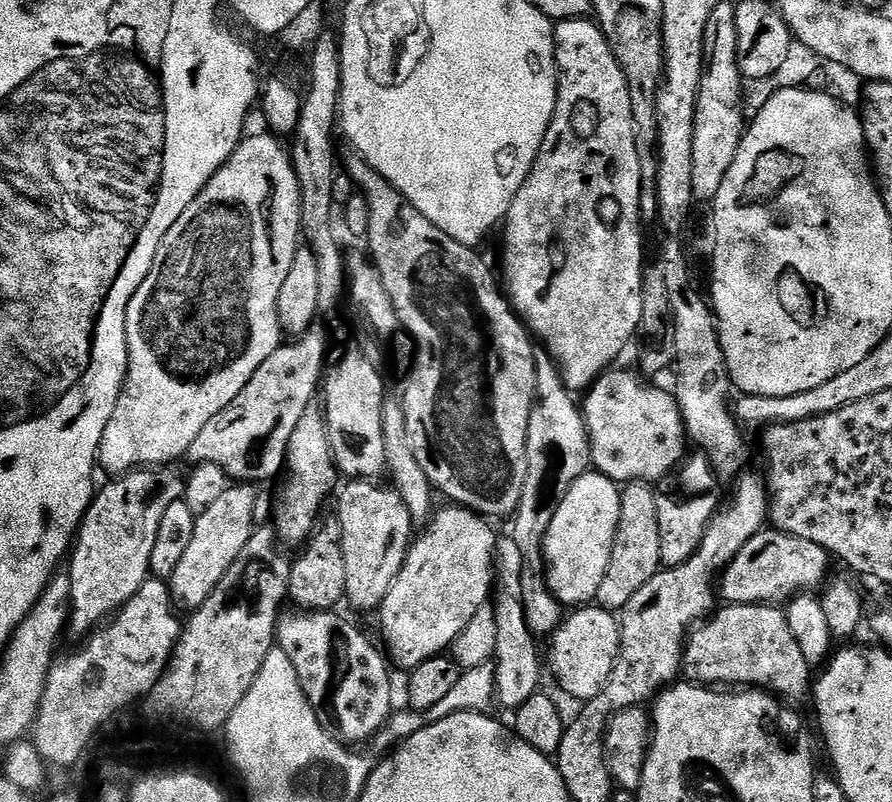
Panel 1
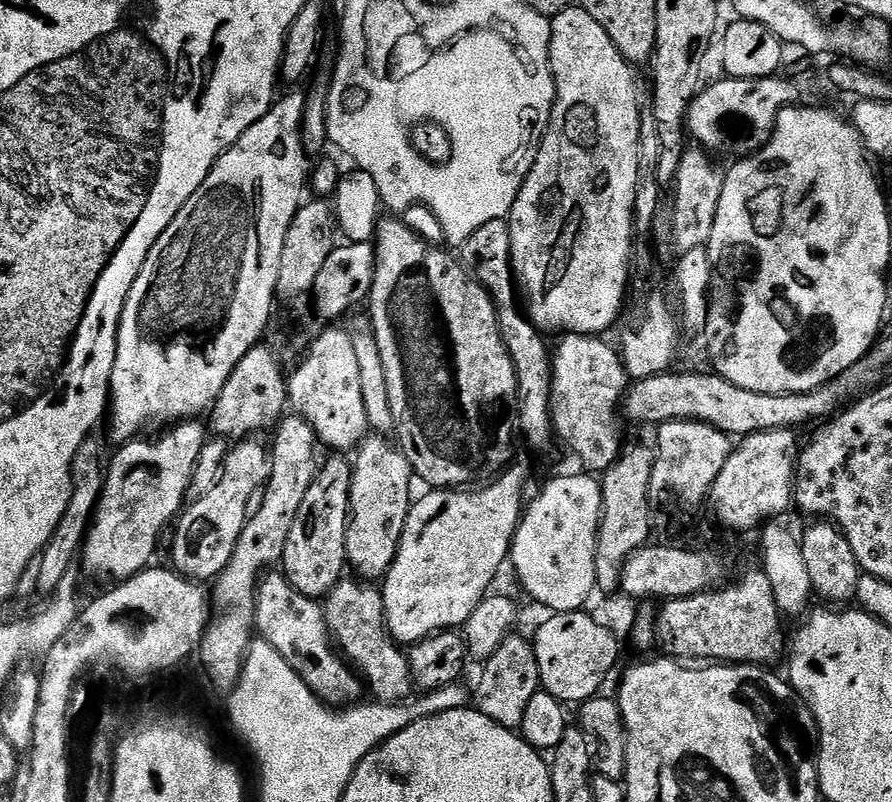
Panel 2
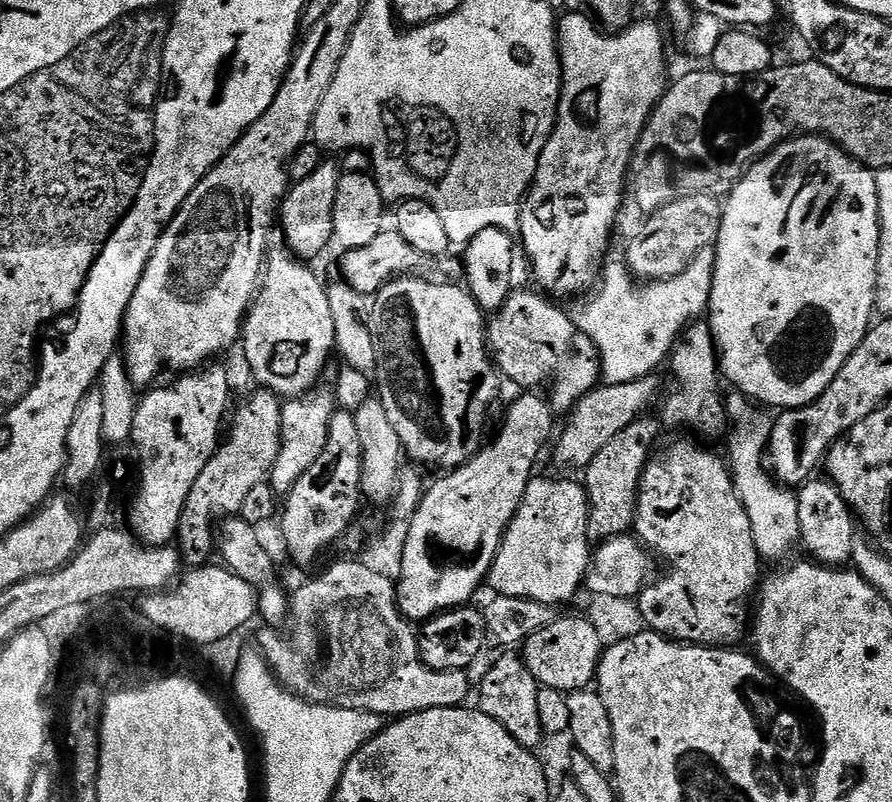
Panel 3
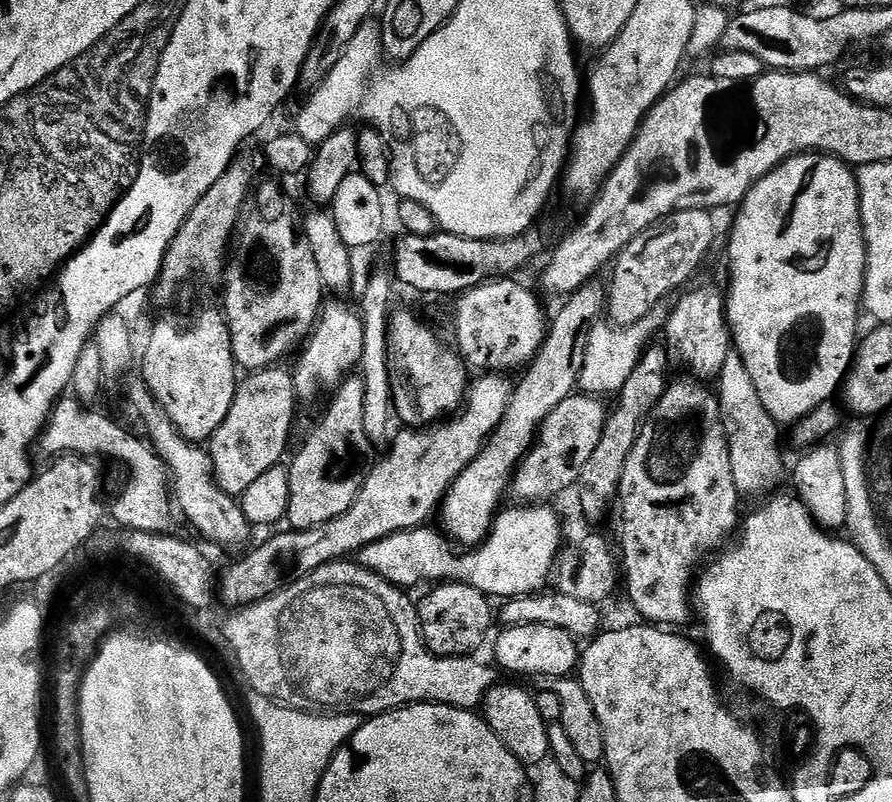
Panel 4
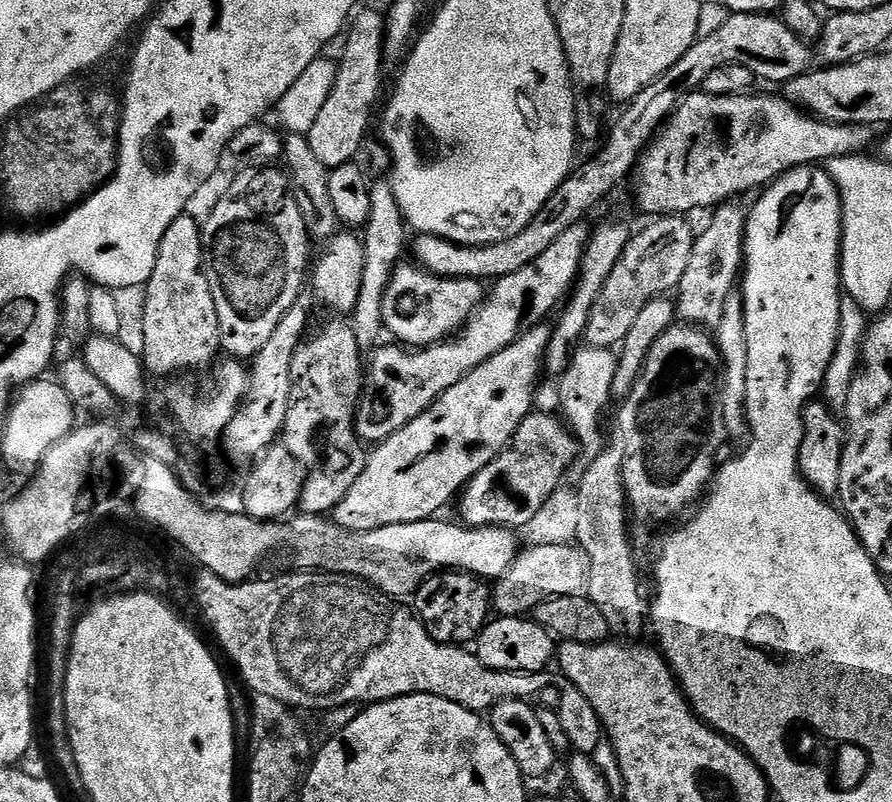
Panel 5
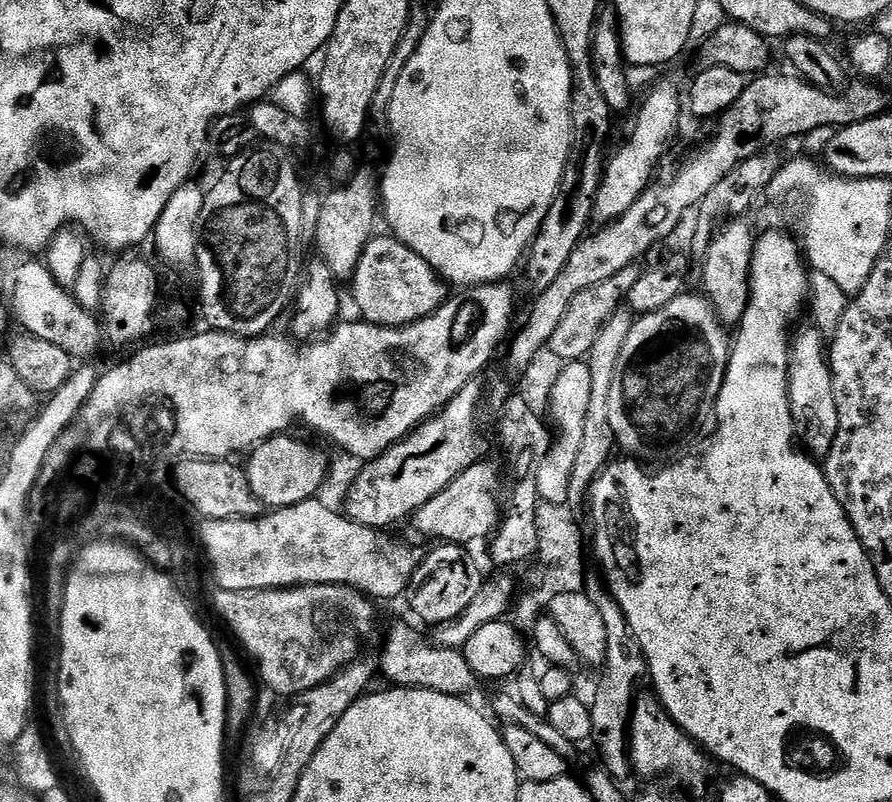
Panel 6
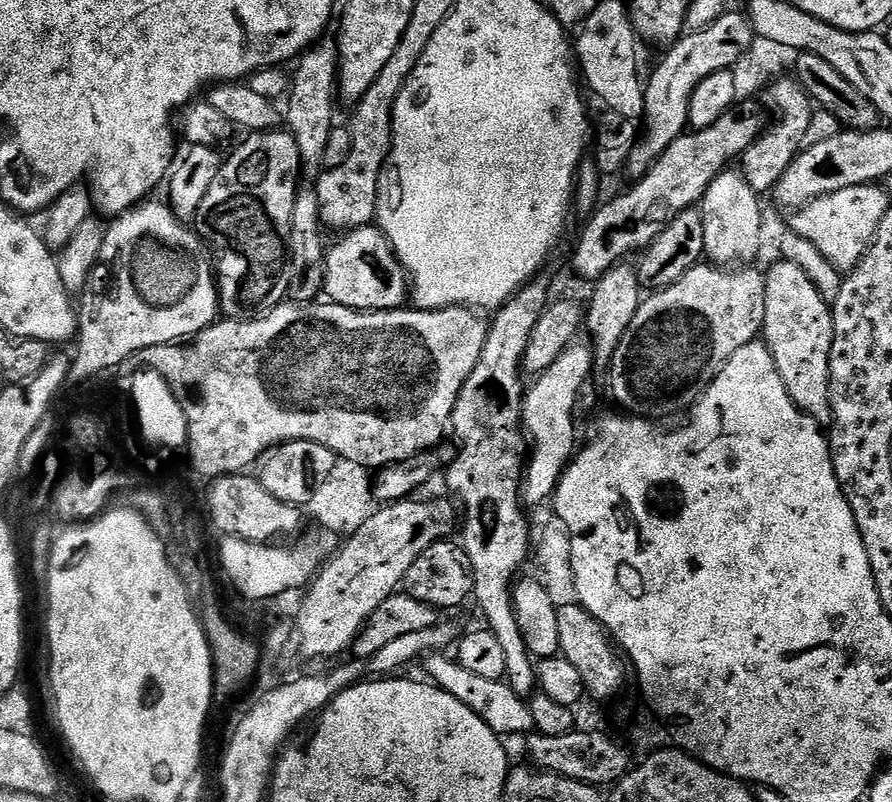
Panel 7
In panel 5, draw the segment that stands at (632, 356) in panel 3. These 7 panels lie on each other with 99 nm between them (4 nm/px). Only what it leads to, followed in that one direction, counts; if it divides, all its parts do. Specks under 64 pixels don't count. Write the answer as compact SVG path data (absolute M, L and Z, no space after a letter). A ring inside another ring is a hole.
M582 346L572 355L567 371L561 373L558 384L560 410L569 431L576 437L579 450L577 463L582 466L592 464L598 454L604 451L606 441L598 428L602 408L611 401L614 374L617 373L619 361L611 349Z

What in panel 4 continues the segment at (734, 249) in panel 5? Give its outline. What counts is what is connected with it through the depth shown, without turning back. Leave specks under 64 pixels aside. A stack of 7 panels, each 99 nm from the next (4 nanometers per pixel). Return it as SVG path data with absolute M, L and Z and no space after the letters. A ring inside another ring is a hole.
M700 284L697 288L691 288L679 297L681 300L673 306L672 313L671 310L667 313L662 340L673 365L685 364L697 372L693 373L701 381L712 382L719 377L734 346L726 323L726 292L716 284Z

